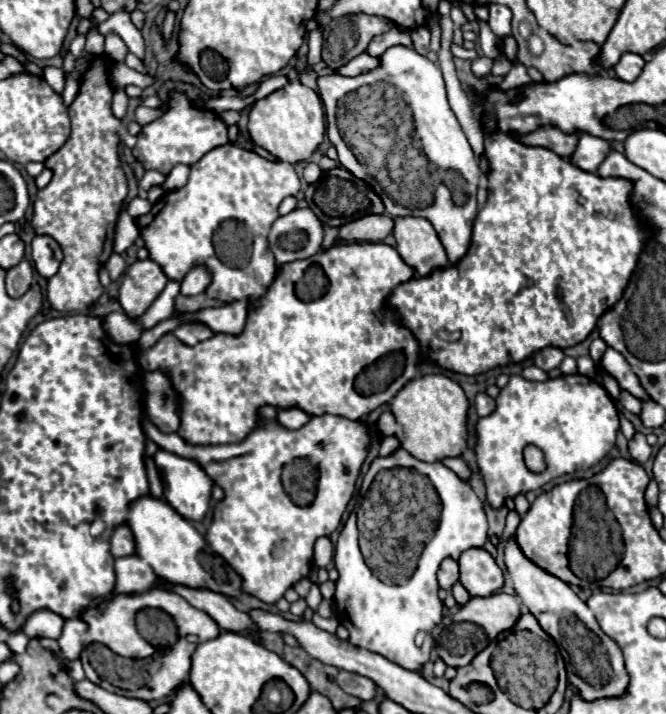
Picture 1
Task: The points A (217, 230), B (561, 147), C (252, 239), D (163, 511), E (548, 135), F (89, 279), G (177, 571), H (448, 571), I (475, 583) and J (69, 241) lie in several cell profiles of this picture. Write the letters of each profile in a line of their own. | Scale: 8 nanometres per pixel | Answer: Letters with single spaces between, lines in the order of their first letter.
A C
B E
D G
F J
H
I

